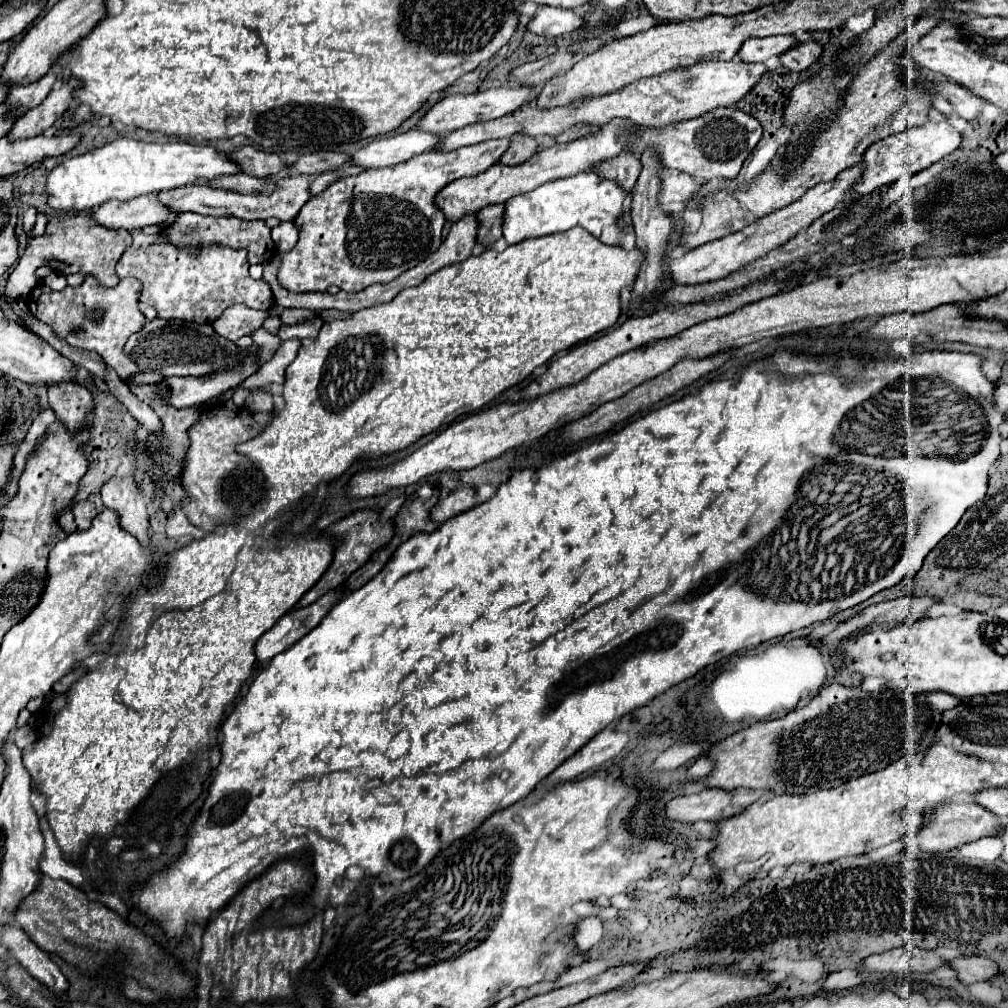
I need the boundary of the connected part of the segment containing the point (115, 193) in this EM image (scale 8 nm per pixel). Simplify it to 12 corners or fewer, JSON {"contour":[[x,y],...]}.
{"contour":[[117,139],[57,165],[57,211],[237,171],[207,145]]}

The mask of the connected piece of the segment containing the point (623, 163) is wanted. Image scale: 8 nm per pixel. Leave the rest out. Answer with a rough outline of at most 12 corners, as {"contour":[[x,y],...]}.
{"contour":[[631,153],[597,165],[603,177],[619,181],[631,193],[641,161]]}

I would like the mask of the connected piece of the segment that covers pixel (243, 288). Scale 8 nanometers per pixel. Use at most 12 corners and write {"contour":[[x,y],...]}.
{"contour":[[129,249],[121,279],[163,319],[213,323],[237,303],[269,311],[245,249]]}

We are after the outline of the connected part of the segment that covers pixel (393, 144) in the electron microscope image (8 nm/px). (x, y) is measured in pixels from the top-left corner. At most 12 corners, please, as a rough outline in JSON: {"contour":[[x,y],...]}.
{"contour":[[417,129],[373,139],[347,165],[391,167],[435,149]]}

